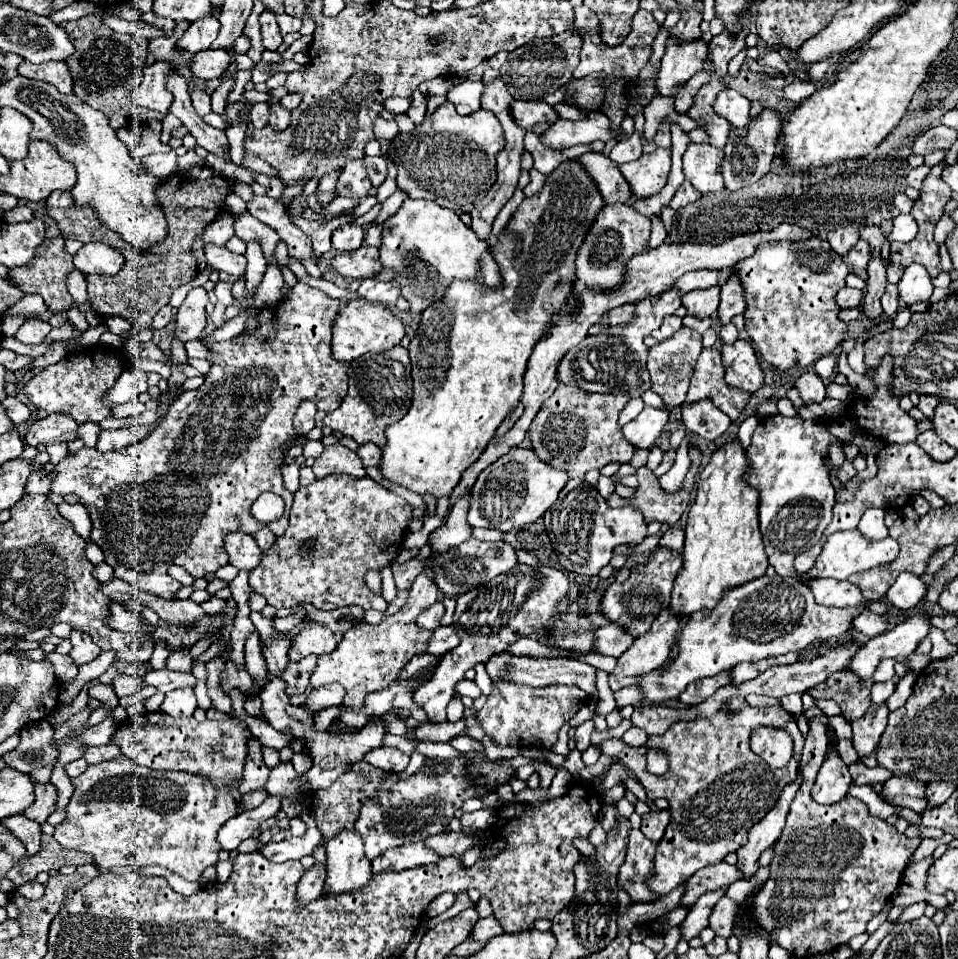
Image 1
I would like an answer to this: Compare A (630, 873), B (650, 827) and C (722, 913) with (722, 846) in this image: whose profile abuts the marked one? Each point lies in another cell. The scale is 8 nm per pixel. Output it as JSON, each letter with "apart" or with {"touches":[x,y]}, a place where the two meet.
{"A":{"touches":[652,873]},"B":{"touches":[667,825]},"C":"apart"}

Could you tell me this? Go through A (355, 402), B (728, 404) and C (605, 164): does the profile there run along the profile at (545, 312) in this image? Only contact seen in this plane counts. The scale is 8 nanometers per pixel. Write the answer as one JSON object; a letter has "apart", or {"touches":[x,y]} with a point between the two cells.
{"A":{"touches":[410,402]},"B":"apart","C":{"touches":[592,179]}}

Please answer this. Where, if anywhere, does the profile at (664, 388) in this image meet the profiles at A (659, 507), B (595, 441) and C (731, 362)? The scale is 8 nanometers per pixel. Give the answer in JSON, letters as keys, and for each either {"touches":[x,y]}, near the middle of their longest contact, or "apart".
{"A":"apart","B":"apart","C":"apart"}

